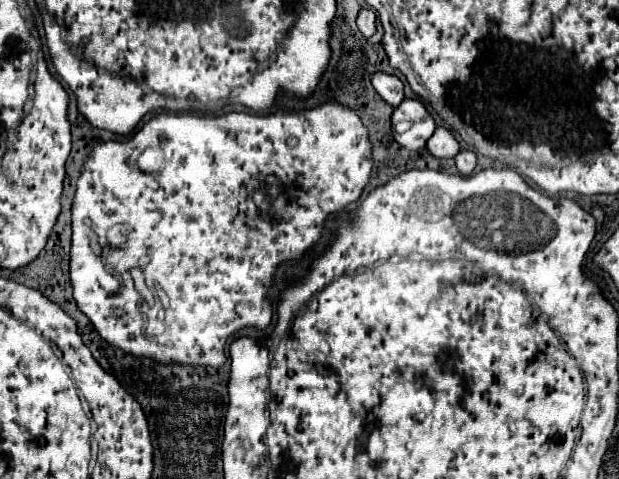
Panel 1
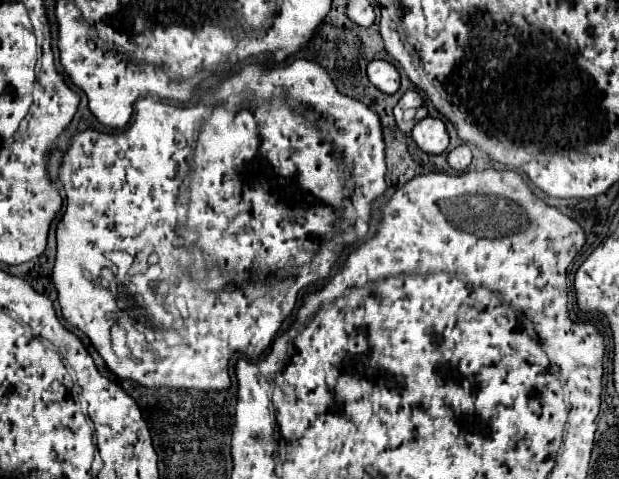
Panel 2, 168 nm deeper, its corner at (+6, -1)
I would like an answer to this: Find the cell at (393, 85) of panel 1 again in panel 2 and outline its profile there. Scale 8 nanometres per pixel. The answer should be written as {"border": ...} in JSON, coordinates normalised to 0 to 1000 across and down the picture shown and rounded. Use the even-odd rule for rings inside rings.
{"border":[[[603,125],[593,138],[596,171],[622,196],[638,196],[645,188],[645,150],[625,125]]]}

